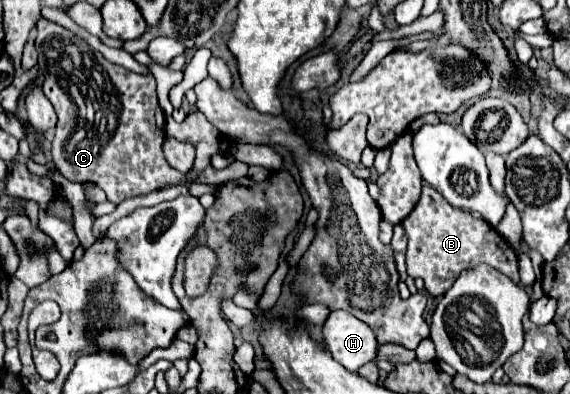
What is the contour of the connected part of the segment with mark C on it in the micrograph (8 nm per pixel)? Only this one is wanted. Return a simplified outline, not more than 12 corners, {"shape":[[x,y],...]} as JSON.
{"shape":[[38,19],[52,157],[114,205],[188,183],[154,77]]}

